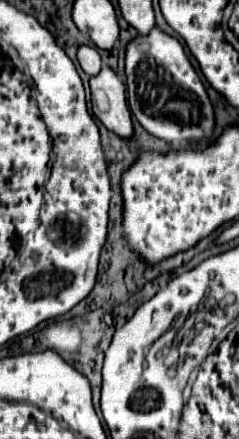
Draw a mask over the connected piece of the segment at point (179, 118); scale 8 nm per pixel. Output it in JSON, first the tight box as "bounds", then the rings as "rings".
{"bounds":[126,29,214,147],"rings":[[[154,29],[146,37],[136,37],[126,49],[126,87],[128,87],[128,105],[138,123],[154,137],[166,141],[170,147],[192,147],[196,143],[208,141],[214,133],[214,107],[208,99],[204,85],[200,83],[198,73],[192,69],[190,59],[184,53],[184,47],[178,39],[166,35],[160,29]]]}

